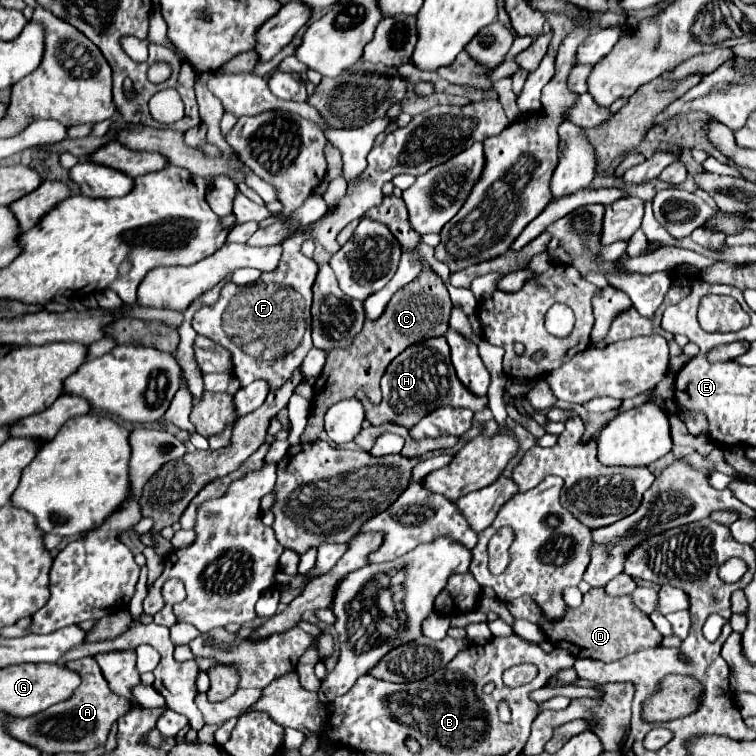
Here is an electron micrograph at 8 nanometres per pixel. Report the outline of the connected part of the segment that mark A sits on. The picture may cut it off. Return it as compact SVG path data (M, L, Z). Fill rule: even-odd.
M93 656L67 662L67 668L73 668L75 672L79 672L79 676L83 680L71 698L67 698L65 702L59 702L35 716L15 718L9 724L9 732L13 736L17 736L17 740L23 740L25 744L31 744L47 754L87 752L97 746L103 746L113 722L119 716L127 714L127 708L131 708L131 700L117 696L109 690L107 680L103 678L101 668L97 666Z

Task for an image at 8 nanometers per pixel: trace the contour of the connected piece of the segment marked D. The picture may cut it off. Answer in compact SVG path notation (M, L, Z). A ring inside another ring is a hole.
M591 588L585 594L579 610L569 610L567 618L561 618L559 622L547 622L543 618L541 608L529 596L509 602L507 608L515 618L523 618L523 620L537 624L553 646L567 650L573 658L591 658L591 660L601 660L601 662L613 662L627 654L633 654L637 650L655 648L663 640L663 636L657 632L657 628L653 626L649 616L643 614L633 604L631 596L609 596L609 594L605 594L605 588Z

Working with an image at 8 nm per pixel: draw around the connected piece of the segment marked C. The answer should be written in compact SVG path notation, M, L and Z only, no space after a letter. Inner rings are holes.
M423 270L417 280L407 284L403 290L399 290L391 298L391 302L385 308L385 312L381 314L381 318L377 318L373 322L369 320L363 324L363 332L359 332L355 336L355 340L349 348L331 350L327 356L327 364L325 364L317 384L313 386L313 392L315 392L313 406L311 406L309 422L301 436L301 442L317 440L319 434L323 432L323 416L329 410L329 406L339 400L351 398L357 390L363 390L373 404L379 404L381 402L379 380L381 380L387 364L399 352L403 352L407 346L417 344L419 340L443 336L449 328L451 308L453 308L453 304L451 304L451 298L449 298L449 292L447 292L447 286L443 284L443 280L439 280L439 276L435 276L433 272Z

